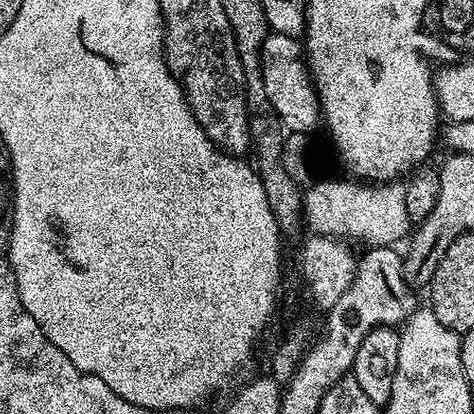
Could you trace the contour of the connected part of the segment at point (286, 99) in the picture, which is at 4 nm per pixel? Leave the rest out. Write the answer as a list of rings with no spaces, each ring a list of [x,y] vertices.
[[[273,31],[263,42],[261,59],[264,88],[275,113],[280,117],[283,130],[307,135],[316,124],[319,125],[320,111],[303,45],[288,34]]]

